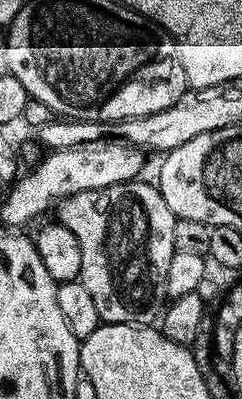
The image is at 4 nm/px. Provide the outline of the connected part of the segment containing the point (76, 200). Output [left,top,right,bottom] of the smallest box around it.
[56,179,176,325]

